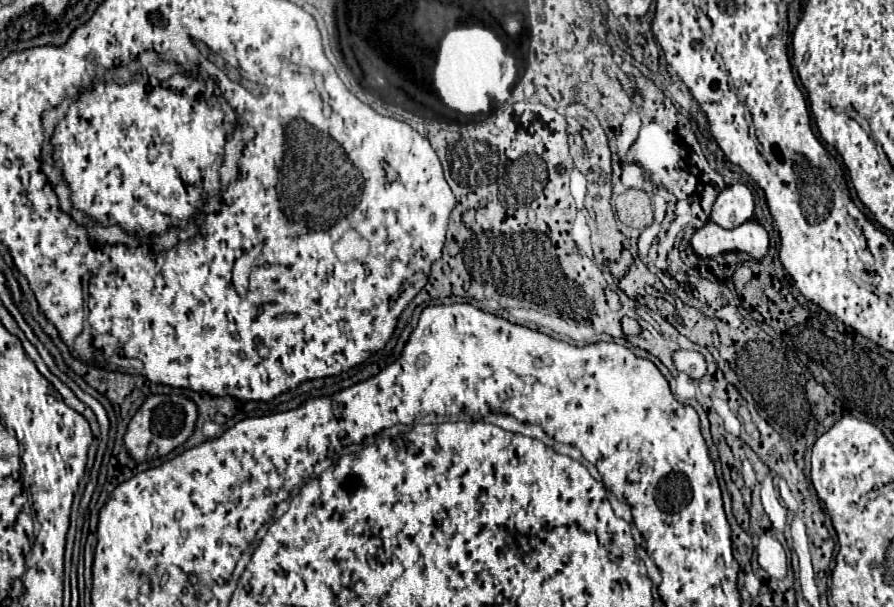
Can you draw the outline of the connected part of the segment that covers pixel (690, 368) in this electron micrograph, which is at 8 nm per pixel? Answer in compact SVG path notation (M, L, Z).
M675 350L673 364L681 374L685 374L693 380L701 380L707 374L707 362L705 362L703 354L693 352L693 350Z

